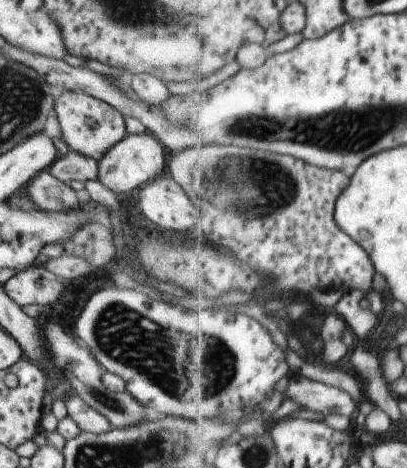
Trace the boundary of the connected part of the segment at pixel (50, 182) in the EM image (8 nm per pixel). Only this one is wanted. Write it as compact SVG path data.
M49 170L40 171L35 177L32 177L31 183L23 189L22 194L25 194L35 207L44 211L71 211L71 209L77 209L83 205L69 183L59 181L53 177L52 173L49 173Z

